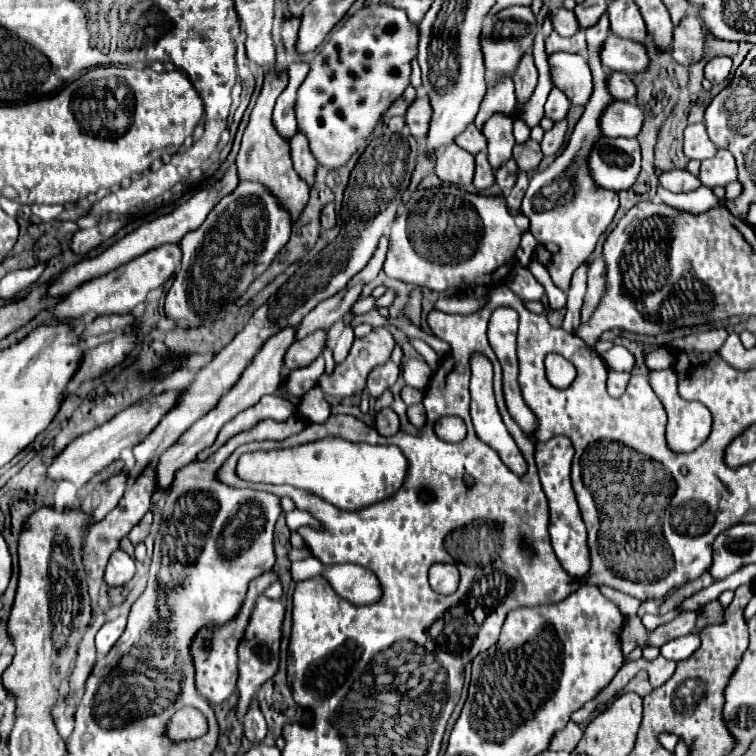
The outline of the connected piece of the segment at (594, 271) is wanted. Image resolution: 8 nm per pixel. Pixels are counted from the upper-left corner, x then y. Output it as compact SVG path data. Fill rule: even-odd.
M597 257L595 261L591 261L587 269L587 293L581 309L581 321L587 321L591 317L591 311L595 311L603 287L605 287L605 263L603 257Z

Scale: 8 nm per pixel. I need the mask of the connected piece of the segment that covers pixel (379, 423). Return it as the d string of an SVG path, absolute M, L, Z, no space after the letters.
M383 409L375 417L375 429L377 429L379 435L391 437L391 435L395 435L399 431L399 417L391 409Z

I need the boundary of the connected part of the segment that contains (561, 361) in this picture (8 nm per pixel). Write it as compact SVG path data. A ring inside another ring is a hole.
M561 355L546 356L544 364L547 379L556 388L569 387L576 377L576 369L573 364Z

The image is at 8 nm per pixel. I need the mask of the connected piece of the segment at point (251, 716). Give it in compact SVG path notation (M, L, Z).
M253 697L251 705L249 705L249 711L247 715L243 717L243 723L245 723L245 737L251 741L251 743L261 743L265 733L267 733L267 725L265 725L265 719L263 719L263 713L259 709L259 701L257 697Z

